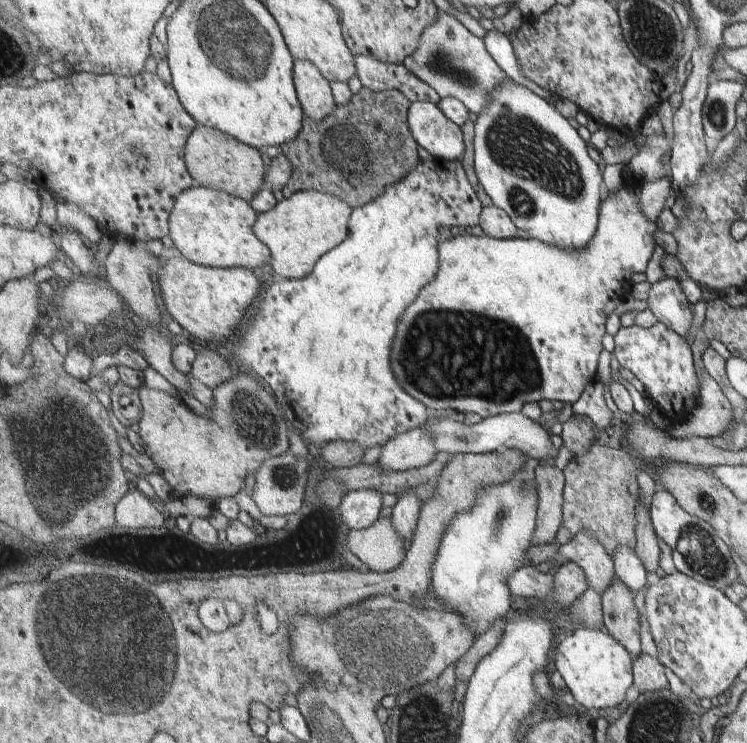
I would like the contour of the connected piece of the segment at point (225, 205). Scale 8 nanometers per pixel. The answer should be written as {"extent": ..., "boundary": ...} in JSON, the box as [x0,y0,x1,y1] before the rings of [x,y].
{"extent":[169,185,271,268],"boundary":[[[196,185],[177,198],[169,220],[170,239],[184,257],[199,265],[259,268],[271,261],[271,250],[253,230],[257,214],[248,201],[224,191]]]}

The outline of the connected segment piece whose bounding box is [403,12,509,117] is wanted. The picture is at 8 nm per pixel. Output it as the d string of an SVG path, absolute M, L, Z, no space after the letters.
M441 12L439 20L425 29L420 47L403 64L440 94L460 98L478 117L492 99L497 87L508 83L508 74L491 56L486 42L467 30L457 18Z

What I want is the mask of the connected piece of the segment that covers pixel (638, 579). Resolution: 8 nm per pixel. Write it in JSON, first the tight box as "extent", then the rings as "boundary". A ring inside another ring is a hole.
{"extent":[614,546,649,594],"boundary":[[[627,546],[619,548],[615,554],[614,564],[616,578],[623,580],[635,594],[649,586],[645,564],[639,560],[635,549]]]}

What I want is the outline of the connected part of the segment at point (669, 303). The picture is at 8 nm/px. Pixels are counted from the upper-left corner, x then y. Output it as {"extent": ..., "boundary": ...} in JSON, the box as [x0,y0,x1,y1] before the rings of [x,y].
{"extent":[646,276,692,338],"boundary":[[[665,276],[651,286],[646,301],[649,310],[661,324],[667,325],[680,337],[687,338],[692,313],[678,279]]]}

